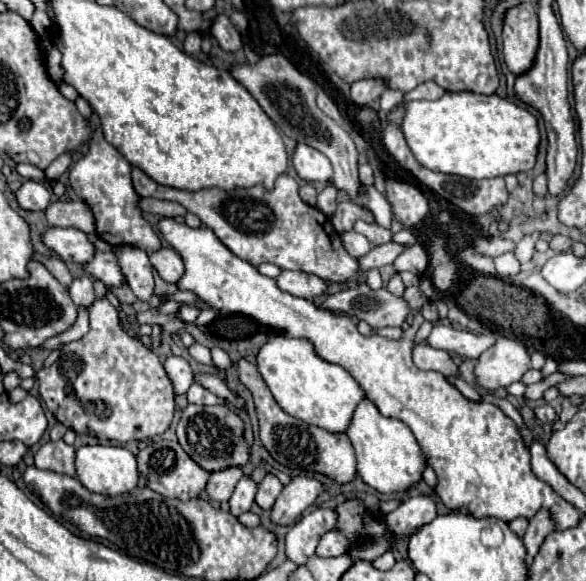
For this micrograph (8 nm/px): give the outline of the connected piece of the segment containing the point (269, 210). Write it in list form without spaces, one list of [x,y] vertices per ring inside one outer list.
[[[133,168],[131,176],[133,188],[139,196],[175,200],[183,204],[189,212],[199,216],[201,222],[211,228],[235,256],[251,262],[253,266],[271,262],[283,270],[303,270],[329,282],[345,282],[359,272],[359,262],[347,254],[341,236],[331,226],[331,220],[321,210],[301,200],[299,184],[287,174],[277,178],[271,192],[261,186],[231,192],[223,192],[219,188],[187,192],[161,186],[139,168]]]

